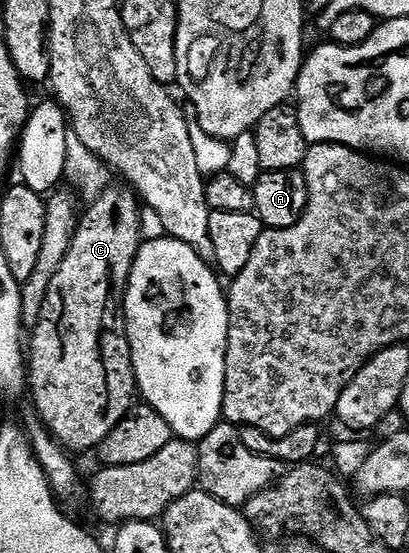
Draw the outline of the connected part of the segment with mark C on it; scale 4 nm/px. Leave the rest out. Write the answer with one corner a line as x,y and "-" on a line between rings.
109,185
103,194
91,199
92,206
83,211
78,224
78,232
74,236
74,244
70,244
70,252
66,252
66,260
62,260
62,268
58,268
54,280
50,280
50,288
46,292
46,304
42,304
42,316
38,324
30,331
30,394
32,390
32,402
36,405
36,412
40,416
39,421
45,426
49,434
69,452
76,450
95,451
110,436
110,428
122,420
134,405
137,397
136,373
132,367
132,349
128,343
128,324
124,321
124,293
128,290
128,274
132,271
132,265
136,259
136,253
141,248
142,237
140,238
140,210
142,202
131,189
123,185

